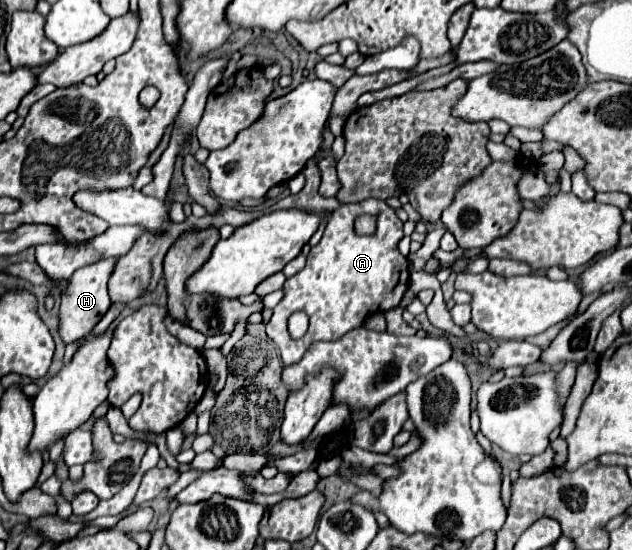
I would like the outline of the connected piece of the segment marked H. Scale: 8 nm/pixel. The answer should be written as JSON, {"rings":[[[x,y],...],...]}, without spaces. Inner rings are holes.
{"rings":[[[104,258],[94,264],[88,264],[80,270],[76,270],[70,278],[66,294],[62,294],[62,306],[60,306],[60,336],[66,344],[86,336],[96,322],[108,312],[110,308],[110,296],[108,296],[108,280],[116,266],[118,258]]]}

